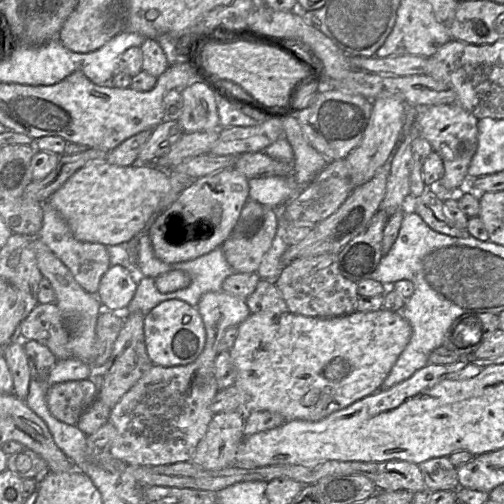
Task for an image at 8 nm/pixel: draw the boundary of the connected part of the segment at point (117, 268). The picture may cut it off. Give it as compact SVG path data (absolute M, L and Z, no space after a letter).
M113 265L102 276L96 297L103 309L124 312L135 294L137 283L129 271L120 265Z

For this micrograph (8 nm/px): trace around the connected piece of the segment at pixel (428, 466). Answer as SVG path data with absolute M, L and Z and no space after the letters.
M448 456L431 458L418 465L426 490L457 490L459 488L457 467L452 464Z

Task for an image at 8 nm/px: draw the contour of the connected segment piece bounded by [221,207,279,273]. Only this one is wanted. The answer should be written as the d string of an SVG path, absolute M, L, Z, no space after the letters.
M263 207L263 218L253 236L234 233L221 245L225 259L239 273L257 272L259 265L276 236L279 212L271 207Z

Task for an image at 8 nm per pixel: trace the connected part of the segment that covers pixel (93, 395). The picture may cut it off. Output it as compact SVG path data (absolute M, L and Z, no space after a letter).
M94 378L57 383L46 395L50 413L59 421L76 425L82 413L97 399L98 384Z

